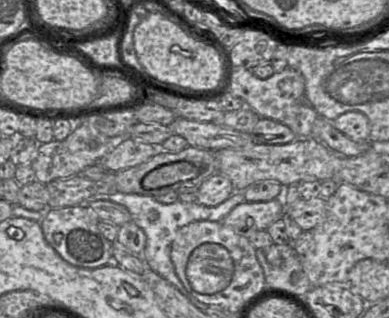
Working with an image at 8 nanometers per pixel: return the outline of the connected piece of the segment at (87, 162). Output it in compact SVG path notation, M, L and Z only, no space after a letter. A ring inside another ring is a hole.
M80 124L64 140L54 140L49 143L40 143L31 167L36 174L36 180L49 183L57 178L68 178L78 175L87 167L100 164L103 157L120 141L130 136L116 136L110 138L96 129L92 124Z

